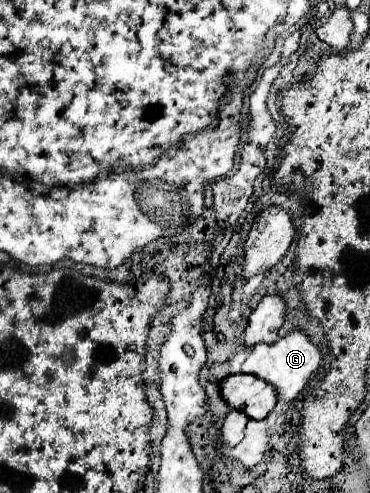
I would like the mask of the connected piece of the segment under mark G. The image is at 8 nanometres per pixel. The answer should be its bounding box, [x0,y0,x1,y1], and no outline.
[241,330,321,400]

